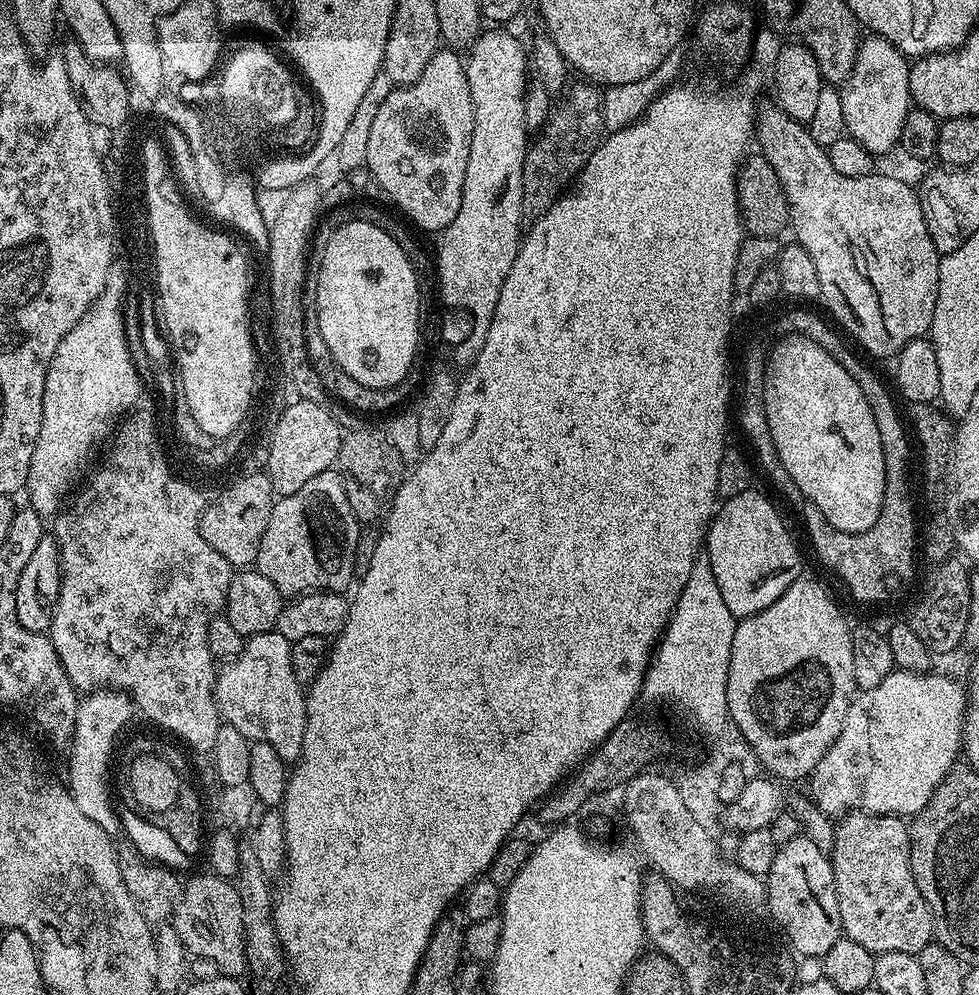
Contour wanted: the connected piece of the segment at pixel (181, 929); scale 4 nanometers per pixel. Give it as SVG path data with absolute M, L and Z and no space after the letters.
M215 874L207 875L192 876L183 881L180 900L170 917L170 927L176 931L191 955L193 952L194 955L209 960L219 975L243 977L248 963L244 953L242 898L231 879Z

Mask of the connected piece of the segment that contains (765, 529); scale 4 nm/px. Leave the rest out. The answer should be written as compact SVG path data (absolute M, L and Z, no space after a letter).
M749 490L727 497L717 507L706 533L706 555L710 558L718 590L722 590L722 599L726 601L730 614L737 618L753 616L766 610L766 606L778 602L784 591L802 576L800 552L796 549L797 537L787 531L786 526L782 526L777 505L771 504L762 493L756 491Z

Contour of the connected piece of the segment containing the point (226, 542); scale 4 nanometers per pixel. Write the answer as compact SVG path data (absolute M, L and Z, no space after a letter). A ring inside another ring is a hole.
M263 471L253 476L244 476L236 480L225 492L216 496L216 501L205 507L200 516L202 538L234 566L252 566L256 563L258 546L262 546L262 534L266 534L266 522L270 522L274 493L271 478Z

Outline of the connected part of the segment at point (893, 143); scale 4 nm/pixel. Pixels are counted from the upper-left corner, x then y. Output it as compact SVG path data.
M865 35L859 43L852 72L839 89L842 98L844 131L857 140L863 148L880 158L883 152L894 149L900 143L902 122L912 104L910 94L909 57L904 56L886 38Z

